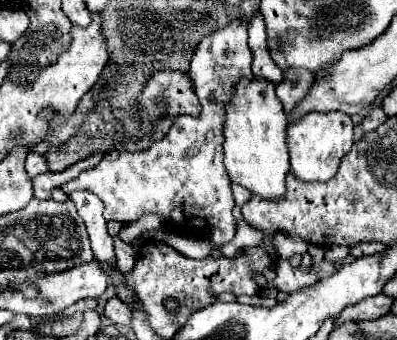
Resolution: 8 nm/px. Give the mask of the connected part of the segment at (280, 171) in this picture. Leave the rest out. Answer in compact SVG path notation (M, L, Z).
M262 77L236 81L234 97L226 105L224 123L224 165L234 183L244 185L254 195L278 201L286 193L286 173L290 169L286 149L288 117L276 101L276 85Z

